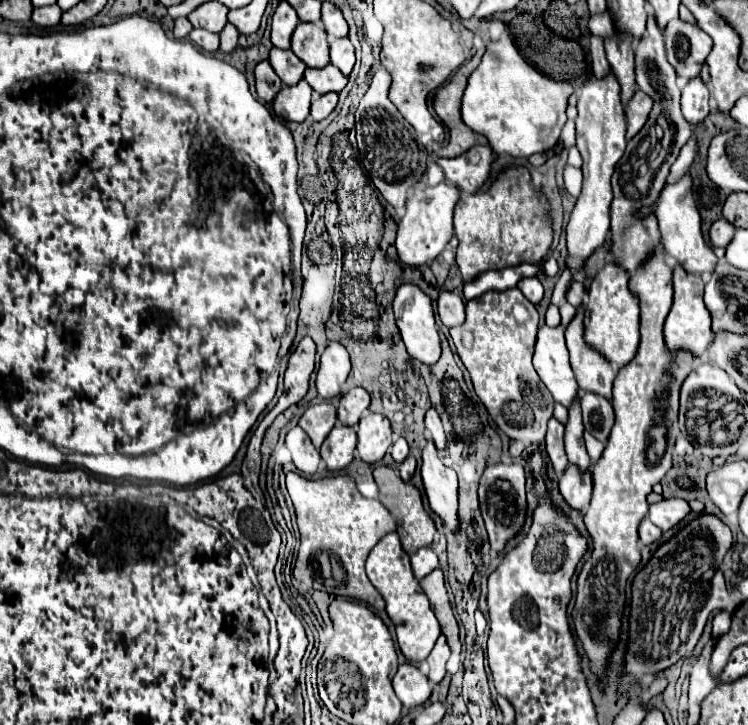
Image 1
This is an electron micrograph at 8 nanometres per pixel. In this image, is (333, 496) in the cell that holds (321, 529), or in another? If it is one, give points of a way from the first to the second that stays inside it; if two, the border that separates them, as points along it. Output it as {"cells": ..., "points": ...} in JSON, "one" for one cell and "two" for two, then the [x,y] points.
{"cells":"one","points":[[328,523]]}

